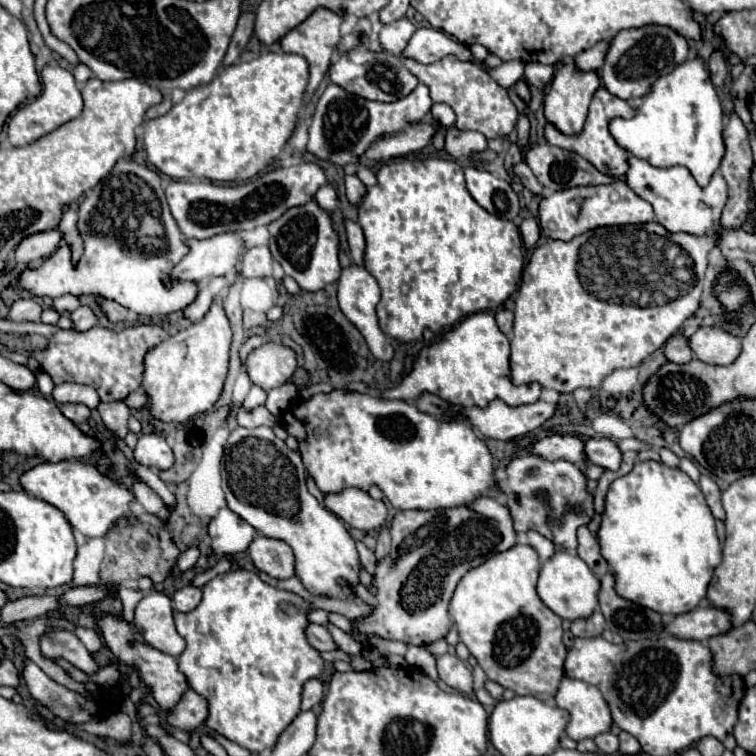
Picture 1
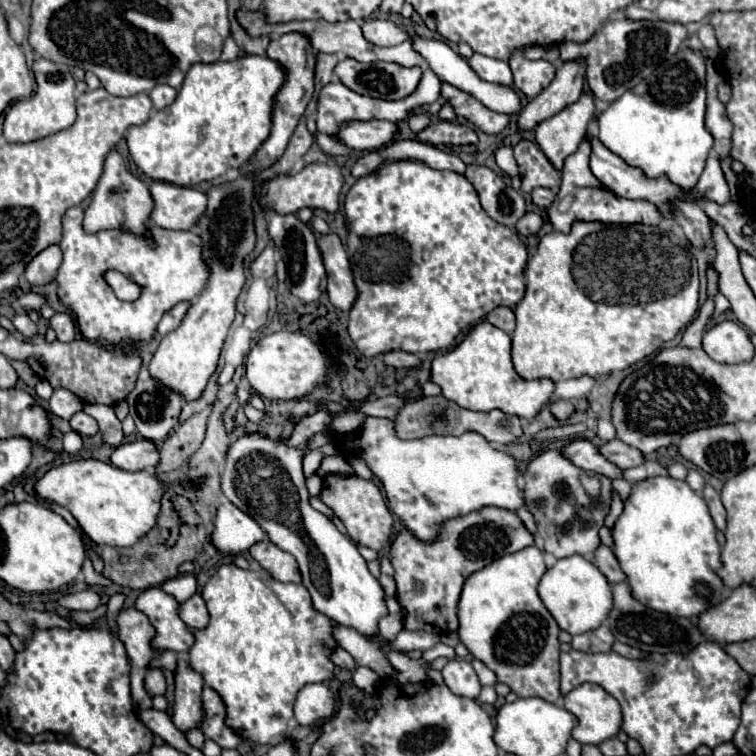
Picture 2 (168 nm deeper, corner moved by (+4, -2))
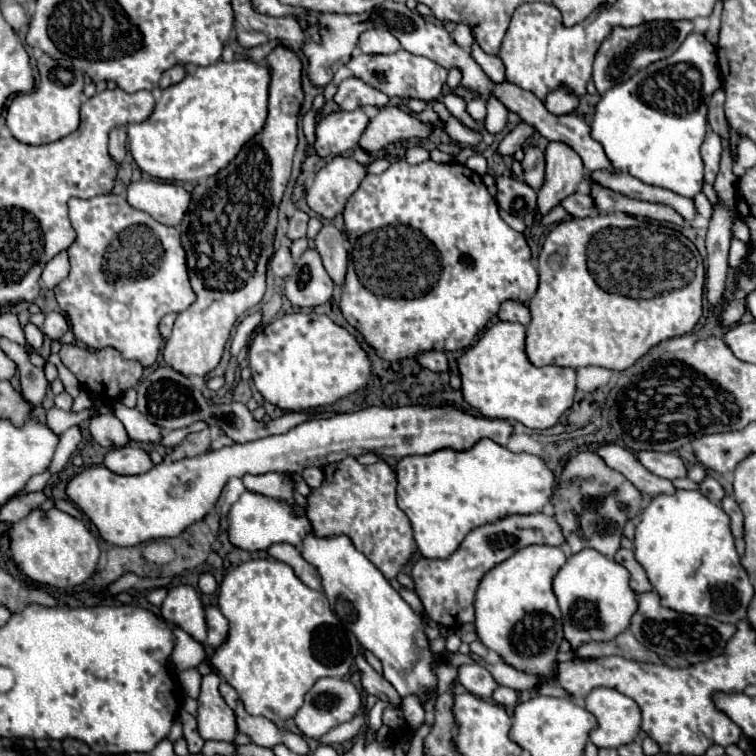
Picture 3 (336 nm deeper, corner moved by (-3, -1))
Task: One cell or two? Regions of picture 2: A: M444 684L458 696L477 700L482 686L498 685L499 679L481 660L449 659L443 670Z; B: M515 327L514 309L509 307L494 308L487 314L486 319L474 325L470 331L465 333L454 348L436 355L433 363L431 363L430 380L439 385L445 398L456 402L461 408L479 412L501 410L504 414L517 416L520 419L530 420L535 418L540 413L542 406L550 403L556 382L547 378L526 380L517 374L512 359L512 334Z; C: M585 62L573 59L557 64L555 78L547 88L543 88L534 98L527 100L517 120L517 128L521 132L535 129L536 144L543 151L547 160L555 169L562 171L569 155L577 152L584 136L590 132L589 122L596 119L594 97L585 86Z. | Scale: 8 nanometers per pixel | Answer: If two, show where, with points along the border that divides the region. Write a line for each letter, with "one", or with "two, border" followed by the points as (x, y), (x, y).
A: two, border (470, 660), (469, 663), (482, 685)
B: two, border (485, 319), (498, 327), (511, 335)
C: two, border (585, 90), (575, 101), (548, 119), (538, 123), (533, 128)

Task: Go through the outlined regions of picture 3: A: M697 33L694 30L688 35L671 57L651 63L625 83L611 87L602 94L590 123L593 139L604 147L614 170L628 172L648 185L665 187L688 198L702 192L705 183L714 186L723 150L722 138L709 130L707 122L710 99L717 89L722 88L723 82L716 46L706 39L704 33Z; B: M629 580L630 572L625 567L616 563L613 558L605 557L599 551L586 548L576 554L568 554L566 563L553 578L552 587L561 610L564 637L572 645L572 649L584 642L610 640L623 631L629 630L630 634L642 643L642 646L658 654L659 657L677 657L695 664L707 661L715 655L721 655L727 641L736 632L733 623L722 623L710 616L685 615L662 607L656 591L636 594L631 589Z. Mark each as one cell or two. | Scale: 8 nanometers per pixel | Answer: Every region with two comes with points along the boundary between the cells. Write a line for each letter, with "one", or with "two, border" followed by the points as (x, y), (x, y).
A: two, border (709, 130), (699, 149), (704, 166), (703, 178), (705, 182)
B: two, border (637, 594), (636, 606), (629, 618), (628, 629)

